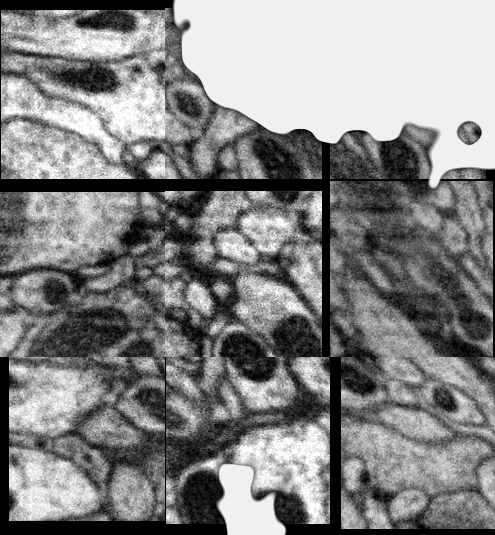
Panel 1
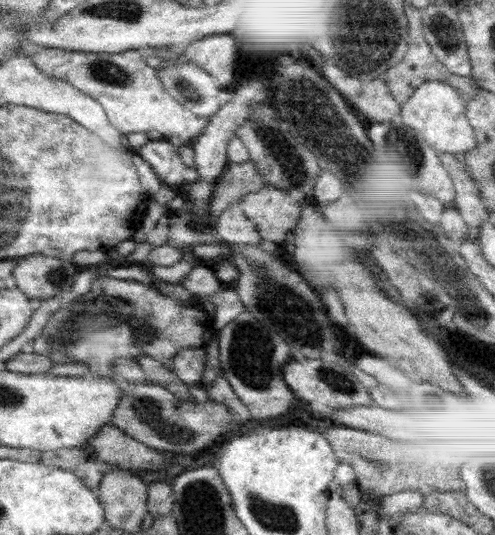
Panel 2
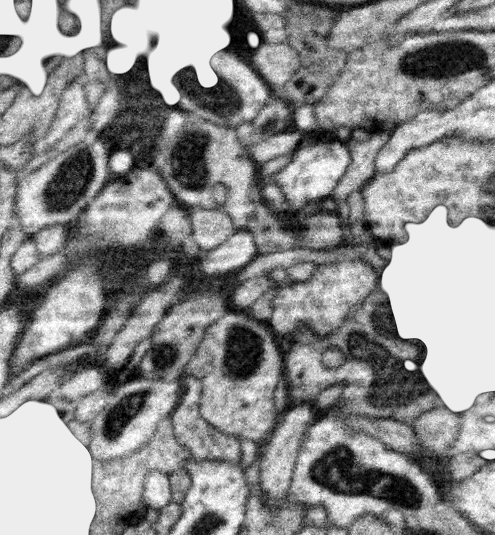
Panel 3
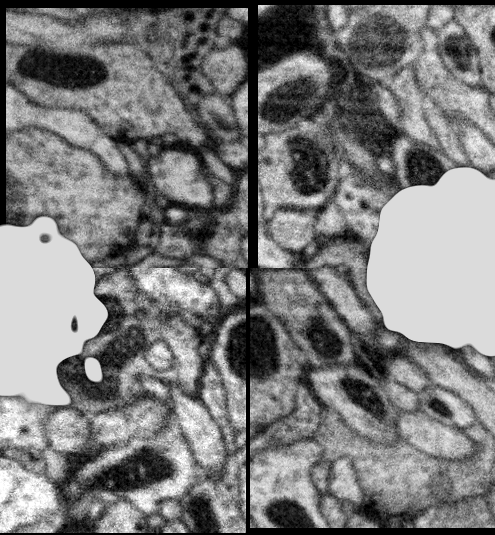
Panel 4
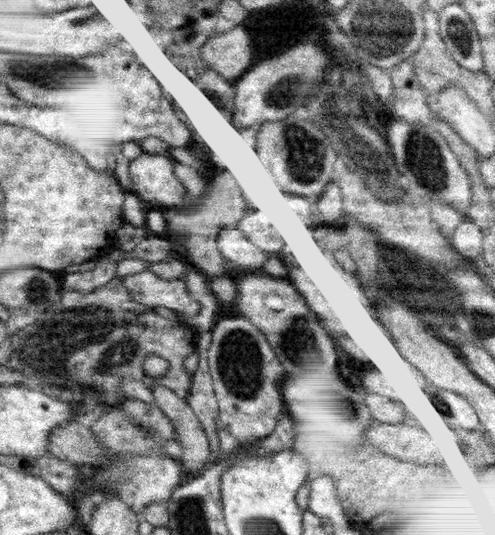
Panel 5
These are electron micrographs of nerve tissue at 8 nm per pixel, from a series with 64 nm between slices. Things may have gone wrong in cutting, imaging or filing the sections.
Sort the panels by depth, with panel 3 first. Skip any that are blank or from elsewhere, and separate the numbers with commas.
3, 4, 5, 1, 2

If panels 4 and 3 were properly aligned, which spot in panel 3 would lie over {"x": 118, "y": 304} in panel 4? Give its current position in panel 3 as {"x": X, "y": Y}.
{"x": 374, "y": 307}

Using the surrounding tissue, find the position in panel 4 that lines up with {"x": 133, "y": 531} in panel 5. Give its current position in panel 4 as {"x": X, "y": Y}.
{"x": 141, "y": 522}

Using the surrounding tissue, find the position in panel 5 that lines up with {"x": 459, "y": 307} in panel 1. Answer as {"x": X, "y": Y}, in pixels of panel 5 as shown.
{"x": 468, "y": 301}

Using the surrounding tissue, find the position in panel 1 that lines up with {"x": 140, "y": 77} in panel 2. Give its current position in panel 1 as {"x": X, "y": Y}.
{"x": 140, "y": 87}

